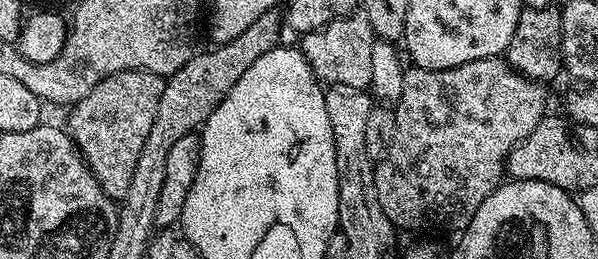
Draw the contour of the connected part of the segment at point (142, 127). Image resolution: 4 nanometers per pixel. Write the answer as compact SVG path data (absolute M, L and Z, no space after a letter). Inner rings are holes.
M145 69L122 71L102 79L86 99L71 106L67 125L70 136L104 194L117 203L123 202L130 188L138 155L158 113L164 85L165 78Z

